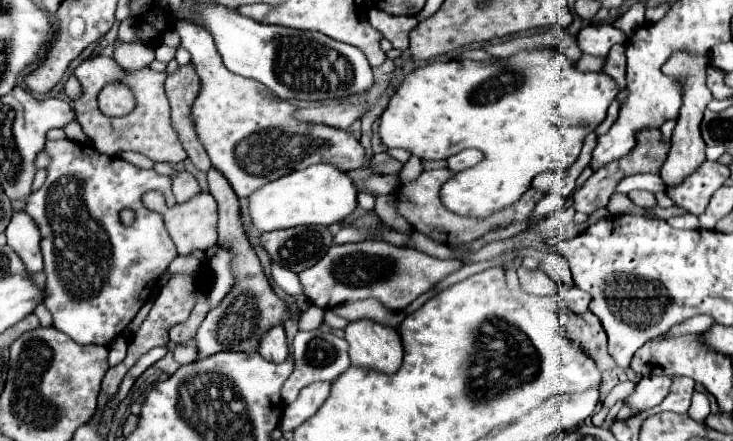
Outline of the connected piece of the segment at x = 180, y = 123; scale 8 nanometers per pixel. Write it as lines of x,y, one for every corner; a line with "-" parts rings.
184,65
184,67
178,67
178,71
174,75
168,75
166,95
168,95
170,107
172,107
172,127
176,129
180,143
188,153
188,159
200,171
206,173
212,167
210,157
198,143
192,119
190,119
190,107
198,95
198,85
200,85
198,75
194,73
192,65

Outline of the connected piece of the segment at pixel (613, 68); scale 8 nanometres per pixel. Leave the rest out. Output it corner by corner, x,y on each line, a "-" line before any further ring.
614,45
614,49
610,49
610,53
606,57
602,73
610,75
618,83
620,93
626,89
624,71
626,71
626,45

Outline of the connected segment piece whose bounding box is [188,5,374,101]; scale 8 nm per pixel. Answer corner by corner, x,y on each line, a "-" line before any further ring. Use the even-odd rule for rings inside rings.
222,5
198,7
188,19
210,31
224,65
232,73
264,83
282,99
340,99
366,91
374,83
370,63
358,47
334,41
322,33
262,25

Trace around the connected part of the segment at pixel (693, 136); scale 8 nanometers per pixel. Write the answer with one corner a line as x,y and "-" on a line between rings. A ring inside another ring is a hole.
672,53
670,61
666,61
666,65
662,67
662,71
668,77
682,77
682,109
672,133
672,147
670,153
660,169
660,177
664,179
666,185
678,185
684,177
688,177
696,167
700,167
700,163
706,159
704,155
704,141
700,137
700,121
704,115
706,105
714,99
710,89
706,87
706,69
708,69
708,57
690,57
690,53

